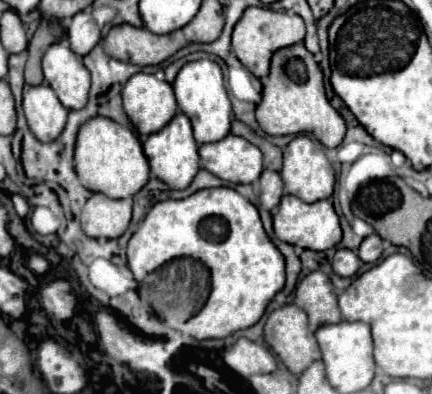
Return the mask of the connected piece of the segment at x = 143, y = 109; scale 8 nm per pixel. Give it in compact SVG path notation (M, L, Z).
M137 72L123 86L123 108L141 140L151 132L159 132L159 128L177 114L171 84L145 72Z

